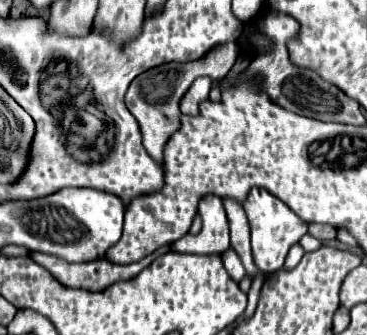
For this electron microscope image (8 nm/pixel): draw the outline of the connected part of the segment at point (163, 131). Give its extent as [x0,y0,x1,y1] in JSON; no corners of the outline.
[125,49,235,165]

